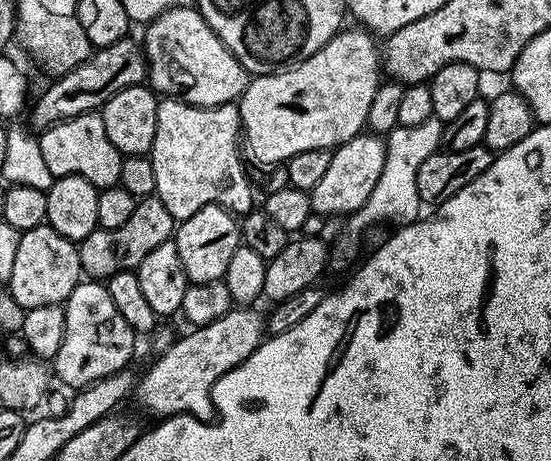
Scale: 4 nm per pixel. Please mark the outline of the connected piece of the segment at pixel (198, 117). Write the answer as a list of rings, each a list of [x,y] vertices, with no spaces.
[[[162,97],[157,104],[157,123],[155,124],[155,140],[153,141],[153,148],[148,153],[148,158],[152,160],[155,168],[155,188],[157,189],[156,198],[163,200],[163,208],[167,208],[167,212],[171,212],[171,216],[175,220],[184,220],[195,216],[195,212],[199,212],[199,208],[204,206],[221,206],[228,210],[234,216],[244,216],[254,209],[255,191],[249,185],[249,178],[245,175],[245,168],[243,165],[243,154],[237,151],[237,142],[239,146],[239,139],[242,137],[243,131],[241,129],[241,111],[236,105],[230,104],[227,106],[192,106],[178,98]]]

